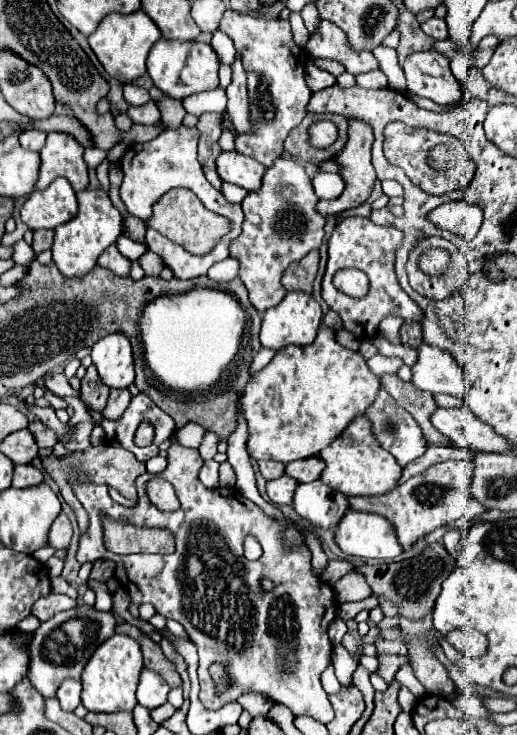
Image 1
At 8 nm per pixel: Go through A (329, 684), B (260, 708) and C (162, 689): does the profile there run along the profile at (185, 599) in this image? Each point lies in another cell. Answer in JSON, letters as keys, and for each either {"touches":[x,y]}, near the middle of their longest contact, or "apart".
{"A":{"touches":[320,680]},"B":{"touches":[258,692]},"C":"apart"}

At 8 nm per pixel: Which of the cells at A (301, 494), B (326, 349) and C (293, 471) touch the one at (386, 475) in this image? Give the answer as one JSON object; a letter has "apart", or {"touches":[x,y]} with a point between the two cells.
{"A":{"touches":[332,487]},"B":{"touches":[340,433]},"C":{"touches":[324,466]}}

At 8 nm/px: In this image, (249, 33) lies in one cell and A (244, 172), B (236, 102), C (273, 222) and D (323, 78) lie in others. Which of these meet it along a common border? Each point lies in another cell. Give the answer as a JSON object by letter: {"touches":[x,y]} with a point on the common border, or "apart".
{"A":{"touches":[251,157]},"B":{"touches":[247,94]},"C":{"touches":[274,161]},"D":{"touches":[304,78]}}

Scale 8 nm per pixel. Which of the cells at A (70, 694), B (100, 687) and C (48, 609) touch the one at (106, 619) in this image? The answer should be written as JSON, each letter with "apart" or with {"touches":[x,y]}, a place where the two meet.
{"A":{"touches":[62,681]},"B":{"touches":[93,653]},"C":{"touches":[59,612]}}

